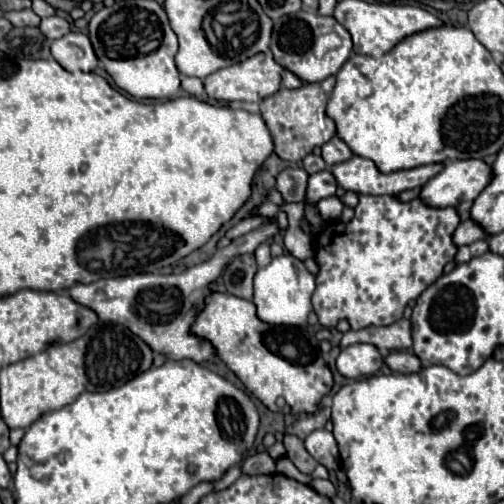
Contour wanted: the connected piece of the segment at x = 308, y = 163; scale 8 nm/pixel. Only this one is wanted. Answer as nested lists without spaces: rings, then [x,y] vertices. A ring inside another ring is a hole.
[[[309,154],[303,158],[303,170],[307,174],[315,174],[315,172],[321,172],[321,170],[327,170],[327,164],[323,162],[321,156],[315,156],[315,154]]]

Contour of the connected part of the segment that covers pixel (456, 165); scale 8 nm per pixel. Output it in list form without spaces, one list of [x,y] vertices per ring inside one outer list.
[[[455,160],[455,162],[447,162],[443,166],[443,172],[439,172],[421,188],[419,198],[423,204],[433,208],[457,206],[459,202],[475,200],[479,192],[487,186],[487,182],[491,182],[491,168],[483,160]]]

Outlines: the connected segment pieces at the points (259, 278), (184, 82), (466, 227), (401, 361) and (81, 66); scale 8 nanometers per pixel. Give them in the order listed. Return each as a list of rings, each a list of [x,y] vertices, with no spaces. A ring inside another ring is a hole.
[[[291,254],[273,258],[267,266],[259,268],[253,278],[255,294],[253,304],[257,306],[257,316],[267,324],[277,326],[305,326],[307,316],[312,312],[311,298],[316,289],[315,276],[309,274],[305,264]]]
[[[183,76],[183,78],[181,78],[181,88],[183,88],[187,94],[195,96],[195,98],[203,96],[203,92],[205,92],[203,80],[199,80],[199,78],[189,78],[189,76]]]
[[[465,220],[457,226],[457,230],[453,232],[453,242],[455,246],[465,246],[465,244],[471,244],[475,240],[481,240],[481,238],[487,238],[485,232],[473,222],[473,220]]]
[[[391,352],[383,358],[383,362],[393,370],[393,372],[403,372],[403,374],[411,374],[415,370],[421,370],[421,362],[415,354],[409,352]]]
[[[69,32],[67,36],[53,40],[51,54],[67,72],[91,72],[97,68],[97,56],[93,52],[93,46],[89,38],[81,32]]]

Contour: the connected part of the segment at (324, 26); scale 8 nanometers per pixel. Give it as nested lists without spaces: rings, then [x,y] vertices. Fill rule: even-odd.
[[[299,10],[291,16],[283,16],[279,22],[273,26],[273,36],[271,36],[271,52],[275,56],[275,62],[279,62],[283,68],[291,70],[295,76],[299,76],[303,82],[321,82],[333,74],[339,72],[339,68],[345,64],[345,60],[351,56],[351,36],[349,32],[333,18],[333,16],[321,16],[313,10]],[[335,32],[341,36],[341,46],[327,52],[323,58],[317,58],[313,54],[313,42],[321,34]]]

